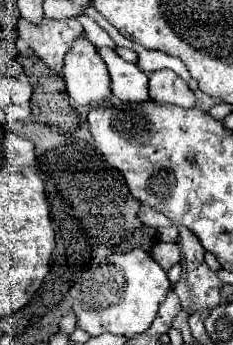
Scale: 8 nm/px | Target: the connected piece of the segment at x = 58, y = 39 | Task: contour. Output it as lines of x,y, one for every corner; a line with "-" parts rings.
23,18
19,20
19,36
29,42
31,50
51,68
51,58
53,64
63,66
63,58
67,50
71,48
71,42
75,36
83,32
81,24
77,20
63,20
63,22
47,22
43,20
39,26
33,26
25,22

